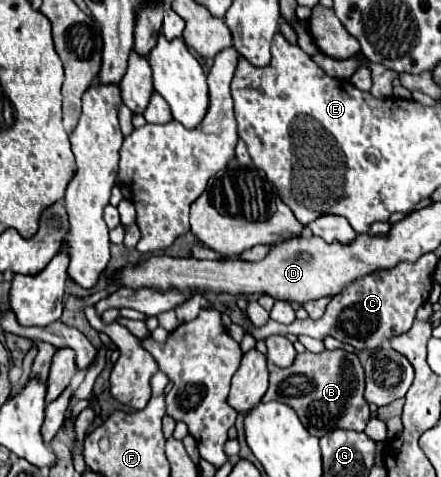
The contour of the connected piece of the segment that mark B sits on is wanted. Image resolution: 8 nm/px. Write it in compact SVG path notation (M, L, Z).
M325 349L321 353L305 351L297 355L297 361L289 369L279 369L269 363L269 373L269 389L263 395L263 401L277 399L293 407L311 435L323 437L333 429L365 429L371 411L369 403L363 397L365 371L355 353L347 349Z

